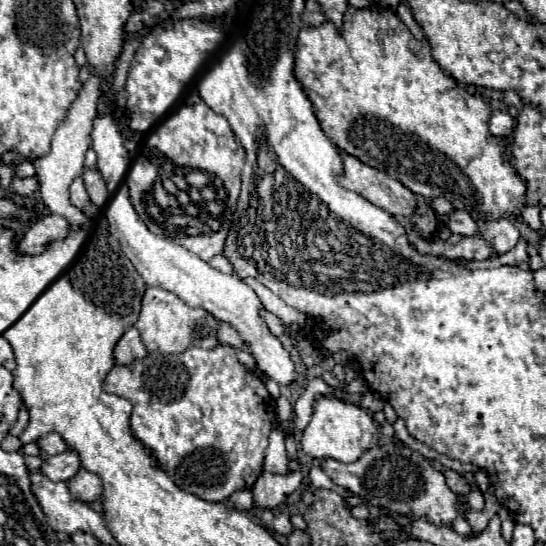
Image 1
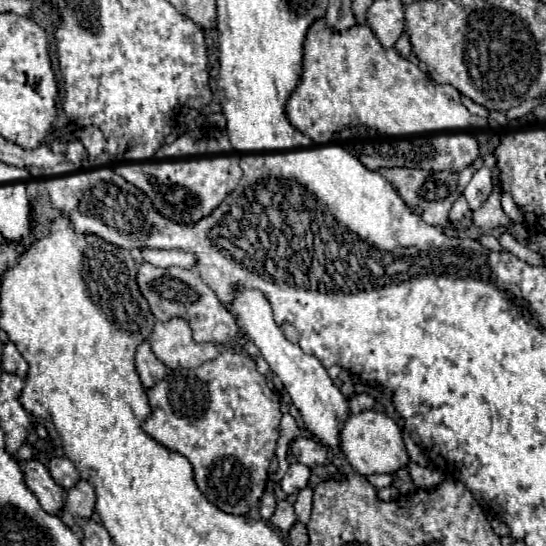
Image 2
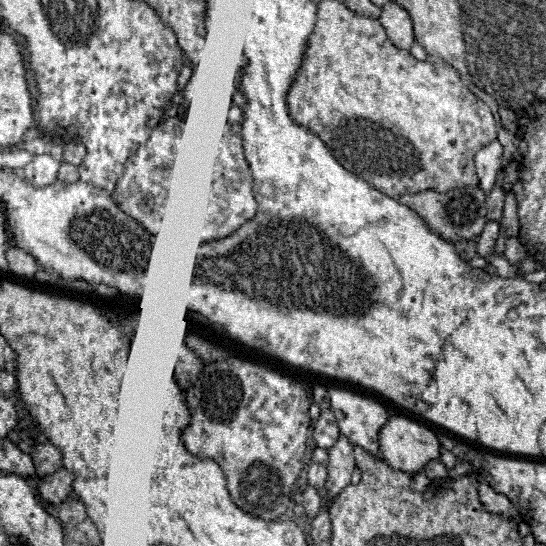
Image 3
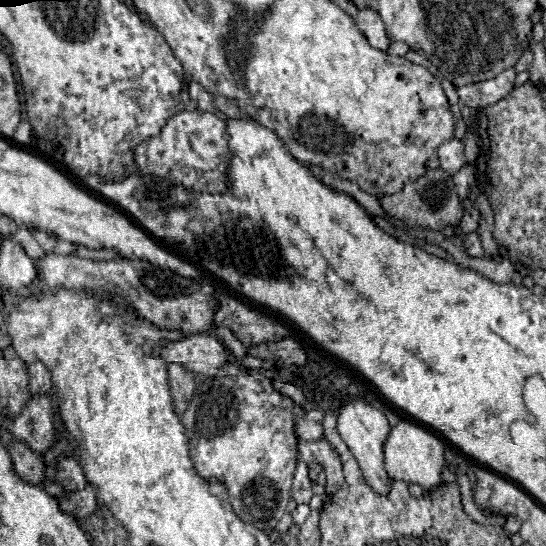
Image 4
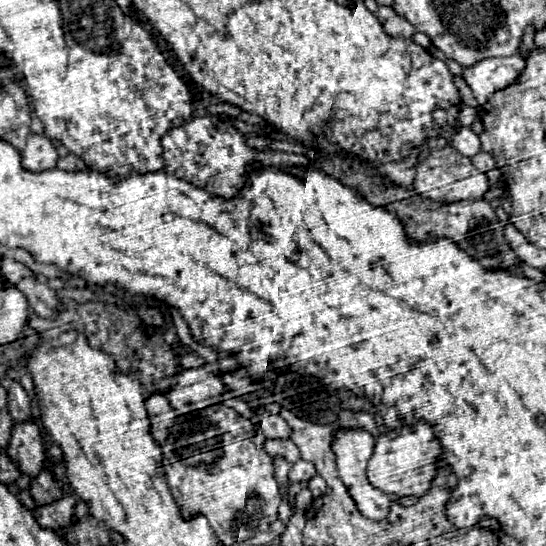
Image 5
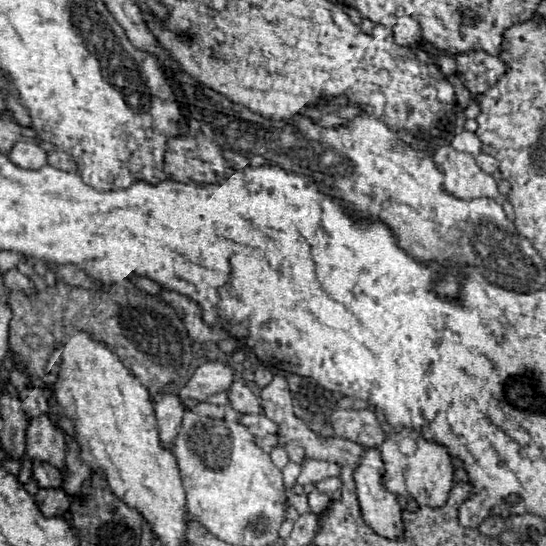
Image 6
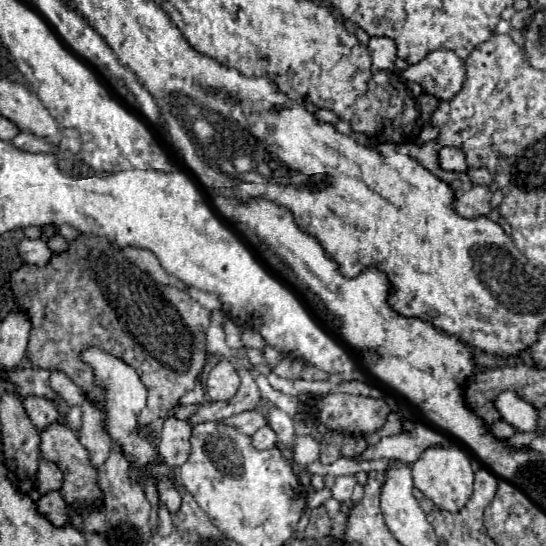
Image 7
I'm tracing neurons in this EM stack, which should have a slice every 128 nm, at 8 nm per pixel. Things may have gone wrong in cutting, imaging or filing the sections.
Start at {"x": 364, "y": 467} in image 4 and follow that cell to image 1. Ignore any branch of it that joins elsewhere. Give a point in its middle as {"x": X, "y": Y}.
{"x": 163, "y": 264}

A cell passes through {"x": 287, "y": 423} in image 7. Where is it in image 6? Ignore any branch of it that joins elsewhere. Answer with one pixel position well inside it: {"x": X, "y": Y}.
{"x": 279, "y": 455}

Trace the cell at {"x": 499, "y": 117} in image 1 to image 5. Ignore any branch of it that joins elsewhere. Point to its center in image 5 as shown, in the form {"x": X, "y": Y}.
{"x": 466, "y": 141}

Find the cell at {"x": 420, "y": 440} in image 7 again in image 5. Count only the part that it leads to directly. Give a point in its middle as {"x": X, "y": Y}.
{"x": 302, "y": 471}

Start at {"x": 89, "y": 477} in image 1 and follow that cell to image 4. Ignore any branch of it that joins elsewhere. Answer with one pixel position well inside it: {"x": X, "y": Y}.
{"x": 82, "y": 504}

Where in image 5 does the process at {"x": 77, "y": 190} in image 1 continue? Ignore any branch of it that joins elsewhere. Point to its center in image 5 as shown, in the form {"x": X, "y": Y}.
{"x": 40, "y": 155}

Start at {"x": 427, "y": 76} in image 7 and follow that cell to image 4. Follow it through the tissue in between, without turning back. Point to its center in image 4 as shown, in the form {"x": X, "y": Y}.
{"x": 484, "y": 94}

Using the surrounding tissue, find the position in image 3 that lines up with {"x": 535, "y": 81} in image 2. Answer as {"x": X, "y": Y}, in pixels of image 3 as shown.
{"x": 545, "y": 73}

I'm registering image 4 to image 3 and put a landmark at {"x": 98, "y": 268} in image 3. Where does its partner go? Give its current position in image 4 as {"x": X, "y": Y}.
{"x": 121, "y": 234}

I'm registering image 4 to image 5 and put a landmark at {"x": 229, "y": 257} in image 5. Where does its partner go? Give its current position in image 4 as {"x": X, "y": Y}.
{"x": 213, "y": 258}

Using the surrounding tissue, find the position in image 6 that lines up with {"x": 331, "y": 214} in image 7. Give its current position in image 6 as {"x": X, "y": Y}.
{"x": 341, "y": 194}

